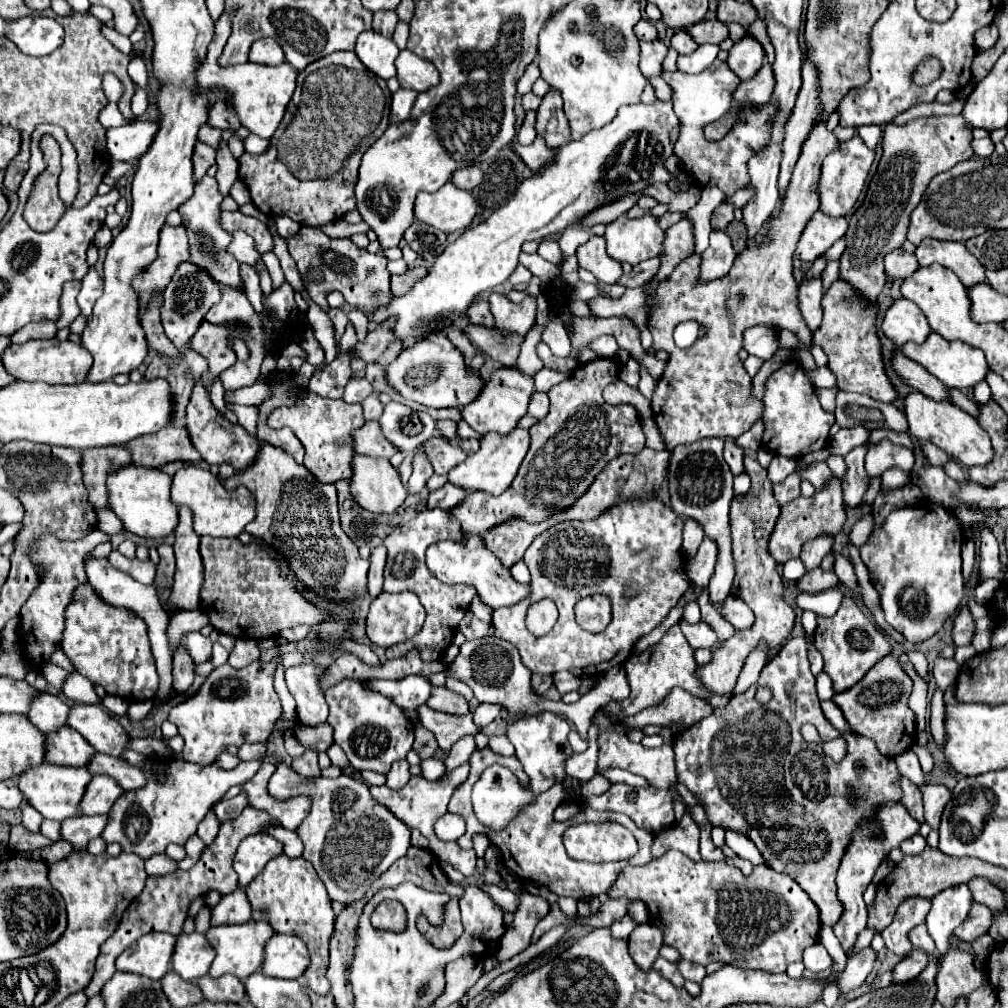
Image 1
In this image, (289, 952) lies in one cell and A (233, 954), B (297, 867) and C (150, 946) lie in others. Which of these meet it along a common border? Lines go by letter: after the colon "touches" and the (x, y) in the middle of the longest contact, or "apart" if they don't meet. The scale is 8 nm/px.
A: touches (264, 949)
B: touches (304, 944)
C: apart

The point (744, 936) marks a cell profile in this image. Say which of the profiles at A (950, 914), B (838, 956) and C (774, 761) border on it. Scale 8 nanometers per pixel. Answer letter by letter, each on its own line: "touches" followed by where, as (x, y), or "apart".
A: apart
B: touches (818, 933)
C: touches (800, 888)

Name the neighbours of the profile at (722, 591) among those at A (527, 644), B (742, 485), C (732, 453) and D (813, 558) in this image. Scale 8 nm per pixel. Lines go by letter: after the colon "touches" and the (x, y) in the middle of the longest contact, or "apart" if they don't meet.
A: touches (676, 513)
B: touches (732, 488)
C: touches (725, 460)
D: apart

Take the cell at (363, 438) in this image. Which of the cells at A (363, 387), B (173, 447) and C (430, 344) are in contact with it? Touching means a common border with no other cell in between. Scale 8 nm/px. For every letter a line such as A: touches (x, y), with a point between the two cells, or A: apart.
A: apart
B: apart
C: apart

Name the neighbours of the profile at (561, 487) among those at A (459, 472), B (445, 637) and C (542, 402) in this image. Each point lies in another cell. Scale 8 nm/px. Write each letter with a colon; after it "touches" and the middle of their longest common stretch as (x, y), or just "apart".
A: touches (513, 478)
B: touches (457, 520)
C: touches (548, 407)

